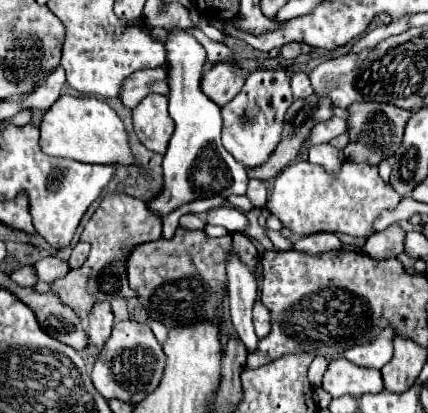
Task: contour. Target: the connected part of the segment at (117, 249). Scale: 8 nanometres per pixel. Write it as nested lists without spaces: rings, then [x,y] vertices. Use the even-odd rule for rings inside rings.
[[[109,193],[99,203],[99,209],[93,213],[89,223],[80,235],[80,240],[91,243],[91,255],[85,265],[77,271],[69,271],[63,279],[53,285],[37,283],[37,291],[53,291],[69,305],[81,319],[89,315],[89,307],[95,301],[113,301],[117,297],[131,297],[131,289],[125,277],[125,263],[131,249],[145,241],[155,241],[161,237],[161,219],[149,211],[149,207],[125,193]]]

